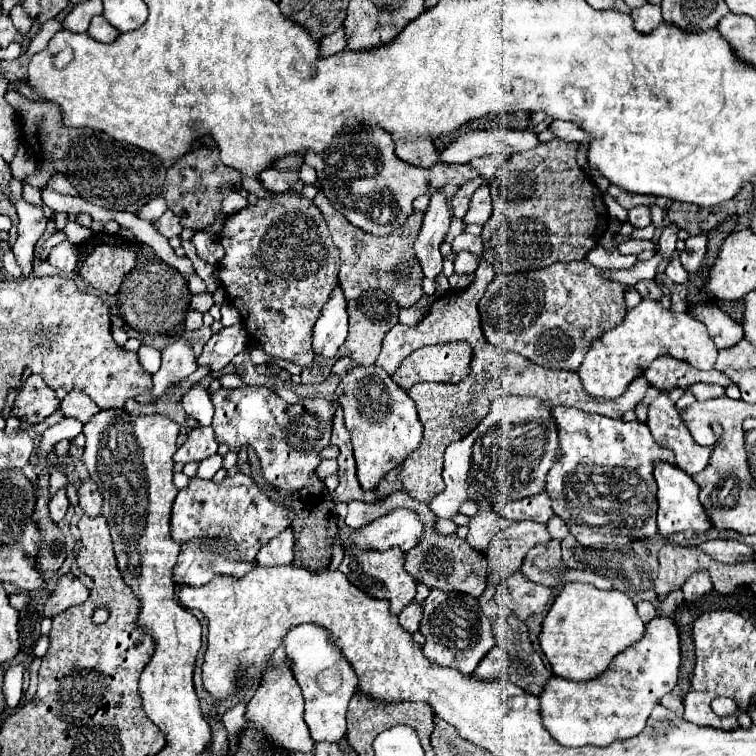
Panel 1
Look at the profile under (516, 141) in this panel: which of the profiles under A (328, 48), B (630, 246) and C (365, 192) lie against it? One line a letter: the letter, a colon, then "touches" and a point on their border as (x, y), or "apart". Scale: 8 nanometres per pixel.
A: apart
B: apart
C: touches (454, 163)

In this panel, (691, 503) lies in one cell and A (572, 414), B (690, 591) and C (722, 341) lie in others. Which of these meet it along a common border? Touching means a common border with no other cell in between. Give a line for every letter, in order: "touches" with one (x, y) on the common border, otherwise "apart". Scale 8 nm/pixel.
A: touches (656, 489)
B: apart
C: apart

